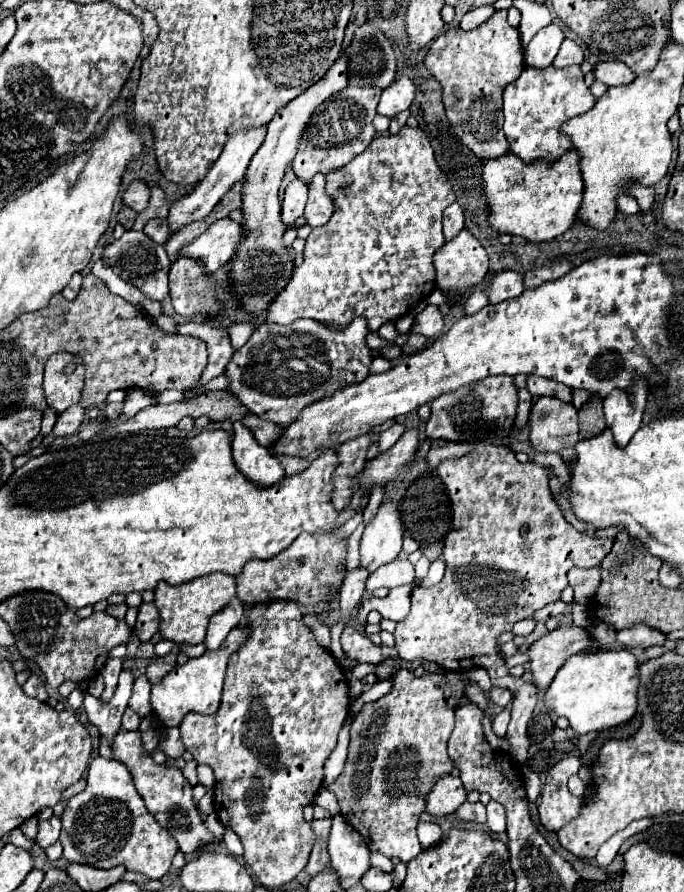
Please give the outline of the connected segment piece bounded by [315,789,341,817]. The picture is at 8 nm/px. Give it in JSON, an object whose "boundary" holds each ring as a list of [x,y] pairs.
{"boundary":[[[321,789],[321,791],[319,791],[319,795],[317,795],[317,799],[315,799],[315,805],[327,809],[331,817],[335,817],[335,815],[341,813],[339,803],[337,803],[337,797],[335,797],[331,791],[327,791],[327,789]]]}

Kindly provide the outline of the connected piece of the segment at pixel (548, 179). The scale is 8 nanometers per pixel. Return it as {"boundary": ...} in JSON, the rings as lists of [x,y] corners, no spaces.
{"boundary":[[[567,151],[555,163],[535,161],[527,165],[513,153],[505,153],[499,159],[479,161],[483,165],[481,183],[489,207],[489,227],[493,231],[541,243],[561,237],[575,223],[583,197],[579,155],[575,151]]]}

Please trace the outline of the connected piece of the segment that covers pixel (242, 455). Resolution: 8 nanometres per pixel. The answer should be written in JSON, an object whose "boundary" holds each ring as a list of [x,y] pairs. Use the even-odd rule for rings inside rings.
{"boundary":[[[239,421],[233,423],[235,439],[233,439],[233,461],[237,469],[253,483],[271,487],[285,477],[283,465],[269,453],[267,447],[259,445]]]}

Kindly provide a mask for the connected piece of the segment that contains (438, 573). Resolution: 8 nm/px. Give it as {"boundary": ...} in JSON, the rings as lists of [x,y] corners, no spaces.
{"boundary":[[[439,557],[431,563],[429,575],[423,581],[415,581],[415,585],[435,585],[443,579],[443,571],[445,571],[445,561],[443,561],[443,557]]]}

